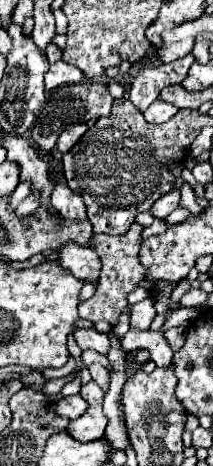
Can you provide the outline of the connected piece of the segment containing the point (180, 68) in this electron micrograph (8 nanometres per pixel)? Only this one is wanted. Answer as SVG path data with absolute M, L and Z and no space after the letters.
M187 55L183 59L177 59L167 65L157 65L157 67L145 67L135 81L131 83L129 91L129 101L145 111L161 93L163 87L181 83L187 77L189 67L193 65L193 55Z

